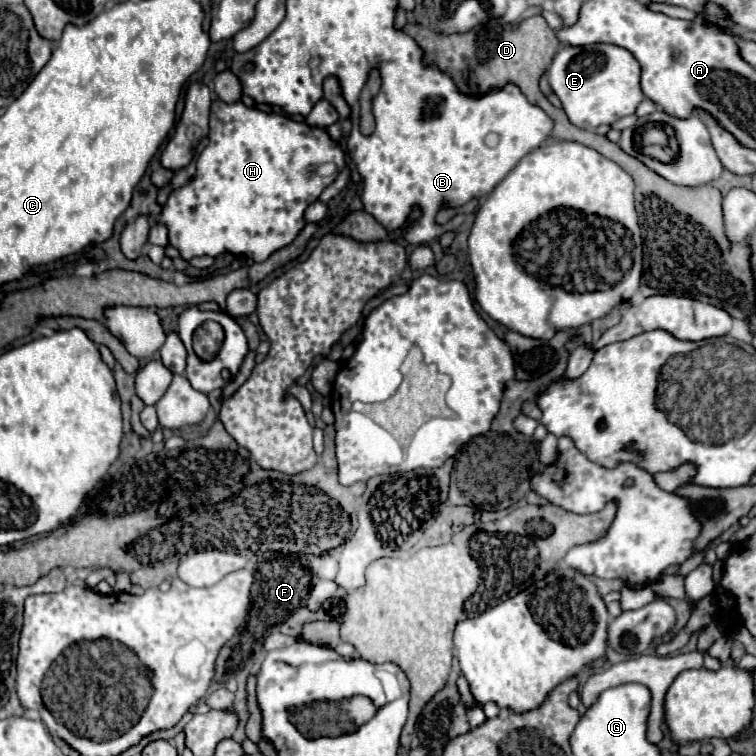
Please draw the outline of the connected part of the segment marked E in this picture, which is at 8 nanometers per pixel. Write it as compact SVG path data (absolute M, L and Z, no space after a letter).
M612 43L562 47L556 53L546 77L552 91L562 101L568 119L586 131L594 131L598 125L610 125L620 117L632 115L644 99L640 89L640 65L628 49Z

